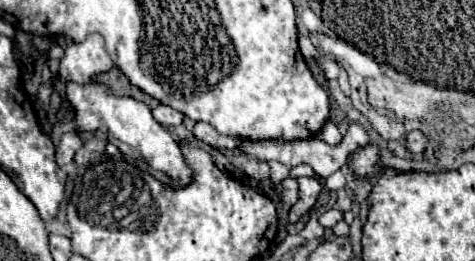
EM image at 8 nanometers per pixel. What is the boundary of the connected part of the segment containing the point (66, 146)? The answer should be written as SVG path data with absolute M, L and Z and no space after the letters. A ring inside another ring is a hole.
M67 132L61 136L61 142L57 146L57 152L55 152L55 158L57 158L57 164L63 166L67 162L73 160L75 152L81 148L81 138L77 132Z

